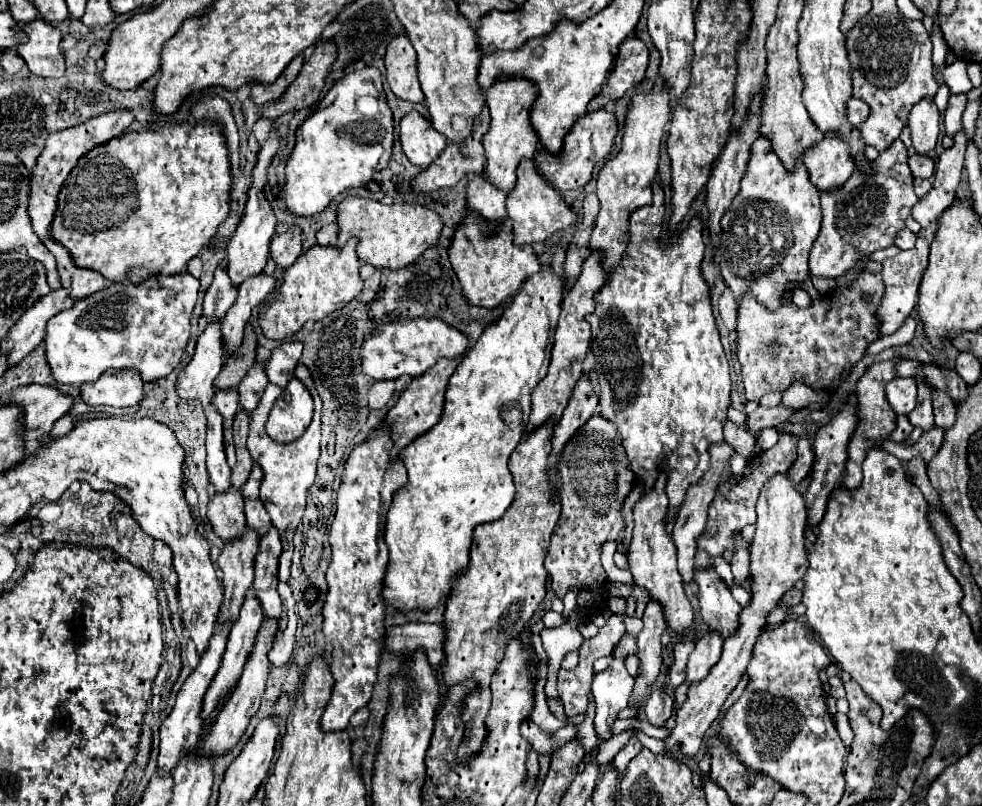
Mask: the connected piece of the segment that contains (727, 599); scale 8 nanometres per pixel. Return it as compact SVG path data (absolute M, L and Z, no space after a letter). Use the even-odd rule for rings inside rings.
M715 569L695 571L693 577L699 585L699 605L703 621L709 625L709 631L719 633L723 639L737 633L741 605L731 597L729 587L719 579Z

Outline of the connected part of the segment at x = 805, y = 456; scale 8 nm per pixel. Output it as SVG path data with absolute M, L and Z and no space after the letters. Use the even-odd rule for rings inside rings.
M807 435L799 437L799 443L797 443L797 459L793 463L793 467L787 471L793 479L793 483L799 483L813 467L813 459L815 459L815 453L813 453L813 445L811 445L811 439Z

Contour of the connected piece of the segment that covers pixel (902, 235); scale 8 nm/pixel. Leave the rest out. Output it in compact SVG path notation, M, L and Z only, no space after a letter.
M901 229L899 233L897 233L897 237L895 237L895 245L899 247L899 249L911 249L913 245L915 245L915 239L917 239L917 235L911 231L911 229Z

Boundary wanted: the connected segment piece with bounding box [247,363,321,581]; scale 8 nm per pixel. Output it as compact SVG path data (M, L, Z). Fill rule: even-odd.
M299 363L297 369L301 371L303 385L309 389L309 393L315 399L315 415L313 415L313 421L307 427L307 431L297 441L291 441L289 445L275 443L273 439L269 439L269 435L265 431L265 417L259 417L259 405L257 405L255 411L249 415L251 423L249 423L249 437L247 437L247 449L253 457L253 461L257 461L265 473L263 485L261 485L261 499L265 501L265 507L271 515L273 525L279 529L283 551L287 551L287 553L281 553L281 557L279 557L279 581L289 581L289 567L291 567L291 555L293 555L291 553L293 551L293 533L301 521L301 515L305 509L305 497L315 479L315 469L317 469L317 459L319 459L319 437L321 437L321 397L319 397L317 389L313 387L309 369L303 363Z

